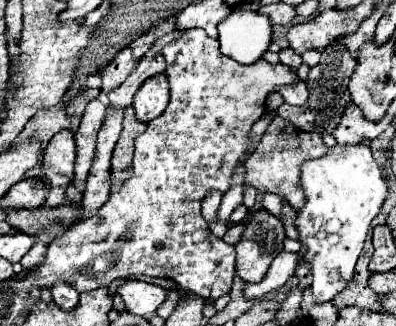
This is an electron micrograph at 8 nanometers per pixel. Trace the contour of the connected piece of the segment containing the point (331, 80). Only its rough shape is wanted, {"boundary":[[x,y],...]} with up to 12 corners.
{"boundary":[[342,42],[310,68],[310,98],[276,114],[296,128],[332,134],[350,102],[358,60]]}

